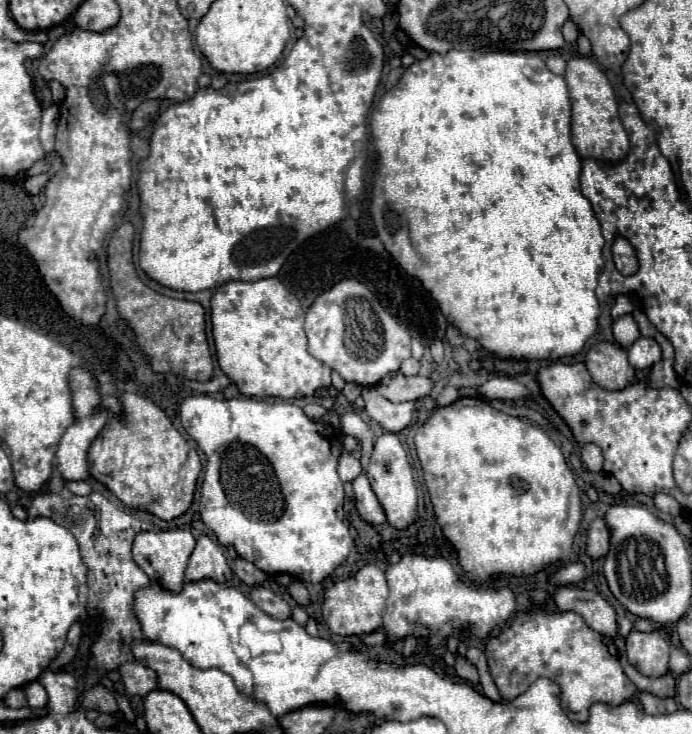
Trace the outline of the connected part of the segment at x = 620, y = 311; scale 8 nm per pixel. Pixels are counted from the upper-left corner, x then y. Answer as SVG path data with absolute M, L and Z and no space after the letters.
M621 295L621 297L617 297L617 301L615 301L613 309L611 309L611 315L613 315L613 319L617 319L617 317L621 317L625 313L631 313L631 309L633 309L633 303L629 301L629 297Z

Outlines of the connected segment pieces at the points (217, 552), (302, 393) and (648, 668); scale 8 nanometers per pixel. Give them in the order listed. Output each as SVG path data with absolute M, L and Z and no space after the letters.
M207 535L197 539L197 547L191 553L191 559L185 569L185 581L199 581L199 579L213 579L221 583L229 583L231 569L227 559L217 543L213 543Z
M277 277L259 281L229 281L211 297L211 325L219 367L237 385L241 395L247 397L299 399L311 397L317 389L331 385L331 369L307 353L307 335L303 323L305 311L299 299L287 291Z
M631 631L627 635L627 657L629 663L645 675L659 677L661 673L669 671L669 641L661 637L659 631L641 633Z

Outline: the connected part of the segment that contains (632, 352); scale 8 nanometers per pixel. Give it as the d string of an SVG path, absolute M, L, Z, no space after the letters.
M639 337L631 347L629 347L629 363L635 369L647 369L649 365L657 363L661 359L661 347L657 345L655 339Z

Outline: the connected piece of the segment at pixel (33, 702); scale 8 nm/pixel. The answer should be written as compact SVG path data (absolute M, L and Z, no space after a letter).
M33 681L25 687L25 695L29 701L31 709L43 709L47 705L47 693L45 689L39 685L39 681Z

